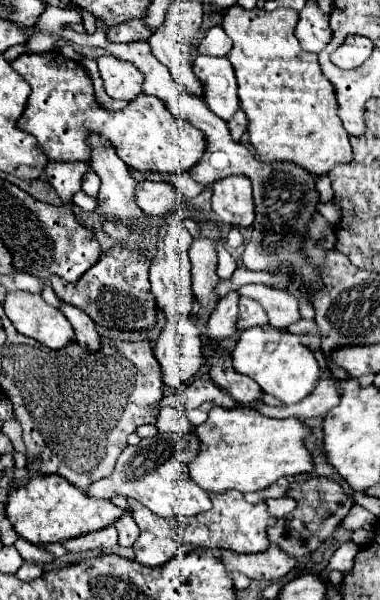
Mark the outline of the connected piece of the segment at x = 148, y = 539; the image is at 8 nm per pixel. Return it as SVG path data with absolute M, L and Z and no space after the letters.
M240 491L232 493L212 493L212 509L196 515L196 517L174 517L164 519L152 513L148 507L140 505L138 501L128 501L132 507L132 517L140 527L140 537L134 541L132 549L136 553L136 561L146 567L160 567L166 565L174 555L192 553L198 547L206 549L228 549L234 553L256 553L266 551L270 541L266 537L266 529L276 523L274 517L268 515L266 503L252 505L244 499Z

